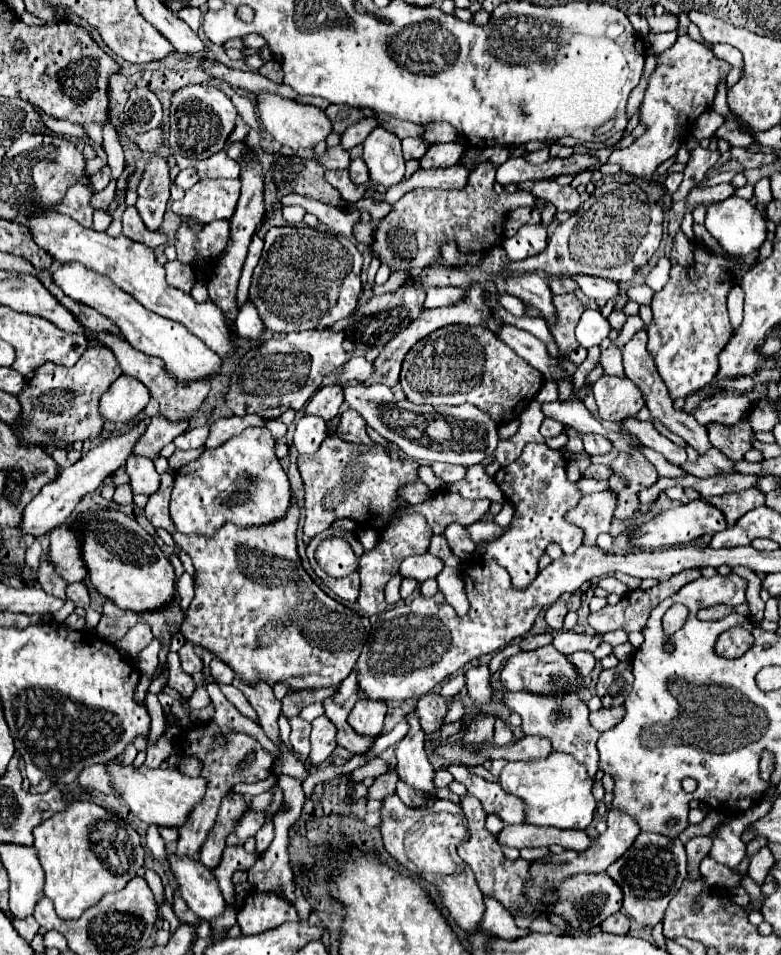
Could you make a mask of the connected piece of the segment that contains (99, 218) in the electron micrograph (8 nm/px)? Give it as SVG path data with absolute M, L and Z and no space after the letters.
M96 210L96 212L94 212L94 224L92 224L92 228L98 230L98 232L104 232L110 222L112 222L112 216L110 216L110 214L106 214L106 212L102 212L102 210Z

